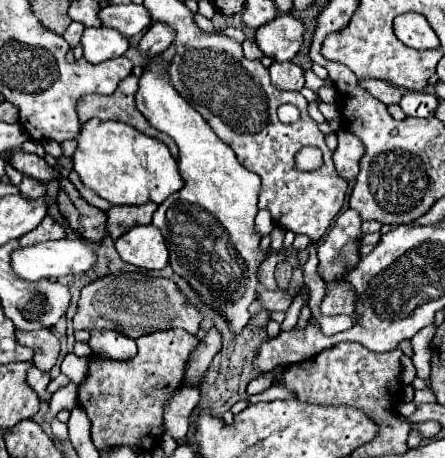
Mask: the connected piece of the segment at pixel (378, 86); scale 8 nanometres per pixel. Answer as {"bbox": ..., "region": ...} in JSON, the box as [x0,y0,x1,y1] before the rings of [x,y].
{"bbox":[358,80,402,104],"region":[[[358,80],[358,84],[384,104],[398,104],[402,98],[402,90],[384,80]]]}

